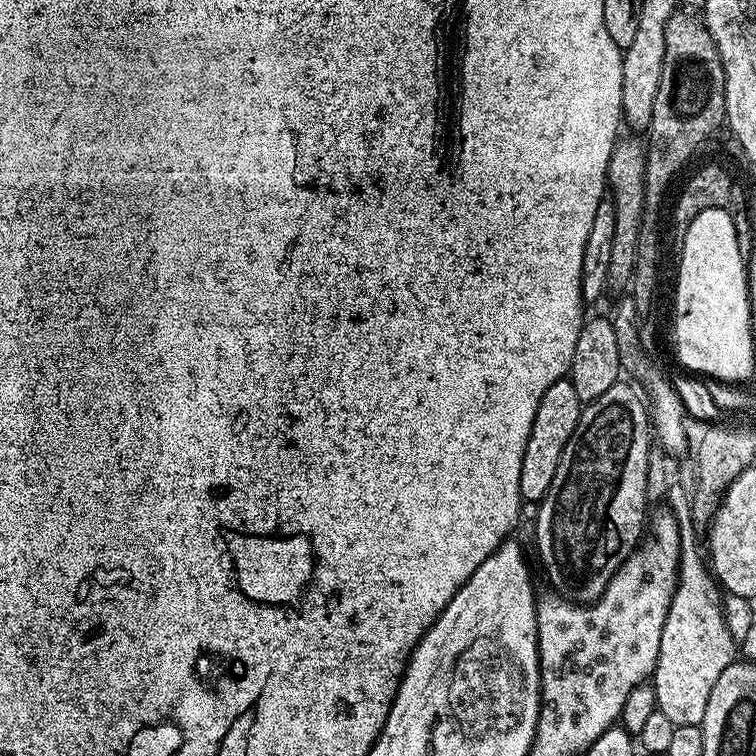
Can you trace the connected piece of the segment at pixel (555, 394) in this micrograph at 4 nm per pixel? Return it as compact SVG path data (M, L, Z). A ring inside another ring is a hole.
M571 379L554 382L538 402L538 414L534 414L534 426L530 426L530 442L526 442L526 454L522 454L522 478L518 478L521 501L539 502L550 490L554 474L558 474L558 462L562 462L562 450L574 434L580 421L582 401L575 392Z

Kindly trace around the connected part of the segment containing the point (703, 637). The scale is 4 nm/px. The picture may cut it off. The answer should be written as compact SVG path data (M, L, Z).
M681 483L671 487L666 504L678 520L679 570L674 598L663 623L658 662L652 675L657 711L678 725L699 725L705 717L706 703L714 683L726 666L738 654L738 646L726 626L722 590L707 566L701 547L698 548L698 529L692 518L689 489Z

